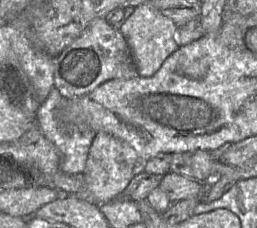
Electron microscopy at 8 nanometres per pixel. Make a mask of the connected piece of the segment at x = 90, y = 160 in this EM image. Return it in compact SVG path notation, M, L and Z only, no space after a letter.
M104 132L95 133L89 148L86 167L82 173L85 185L79 193L72 195L96 206L120 197L133 178L138 160L138 153L128 143Z

